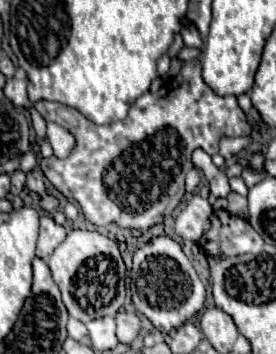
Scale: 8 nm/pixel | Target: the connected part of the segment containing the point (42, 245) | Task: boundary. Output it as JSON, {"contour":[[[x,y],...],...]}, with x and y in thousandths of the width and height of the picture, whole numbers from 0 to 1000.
{"contour":[[[149,610],[149,644],[141,644],[141,678],[134,678],[134,723],[170,734],[178,718],[236,678],[243,650],[236,638],[214,638],[185,610]]]}

